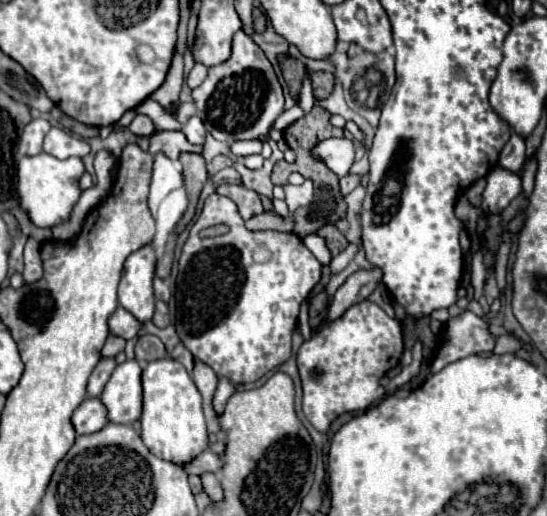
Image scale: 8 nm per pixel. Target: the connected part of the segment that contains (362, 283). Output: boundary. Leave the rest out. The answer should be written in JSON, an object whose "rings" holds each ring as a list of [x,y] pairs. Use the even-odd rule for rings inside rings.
{"rings":[[[373,268],[369,272],[367,270],[359,270],[359,272],[351,274],[347,278],[347,282],[335,292],[325,320],[333,322],[333,320],[341,318],[353,304],[367,300],[369,294],[373,292],[373,288],[379,282],[381,282],[381,272],[377,268]]]}

